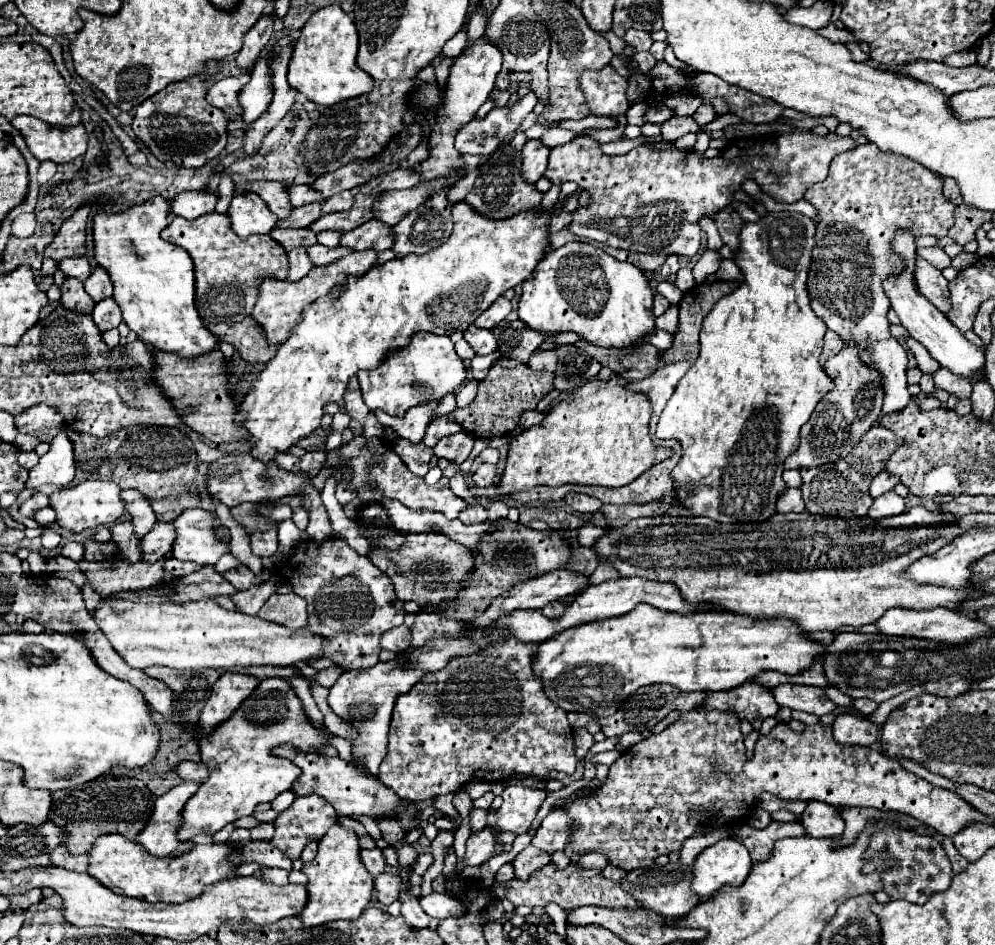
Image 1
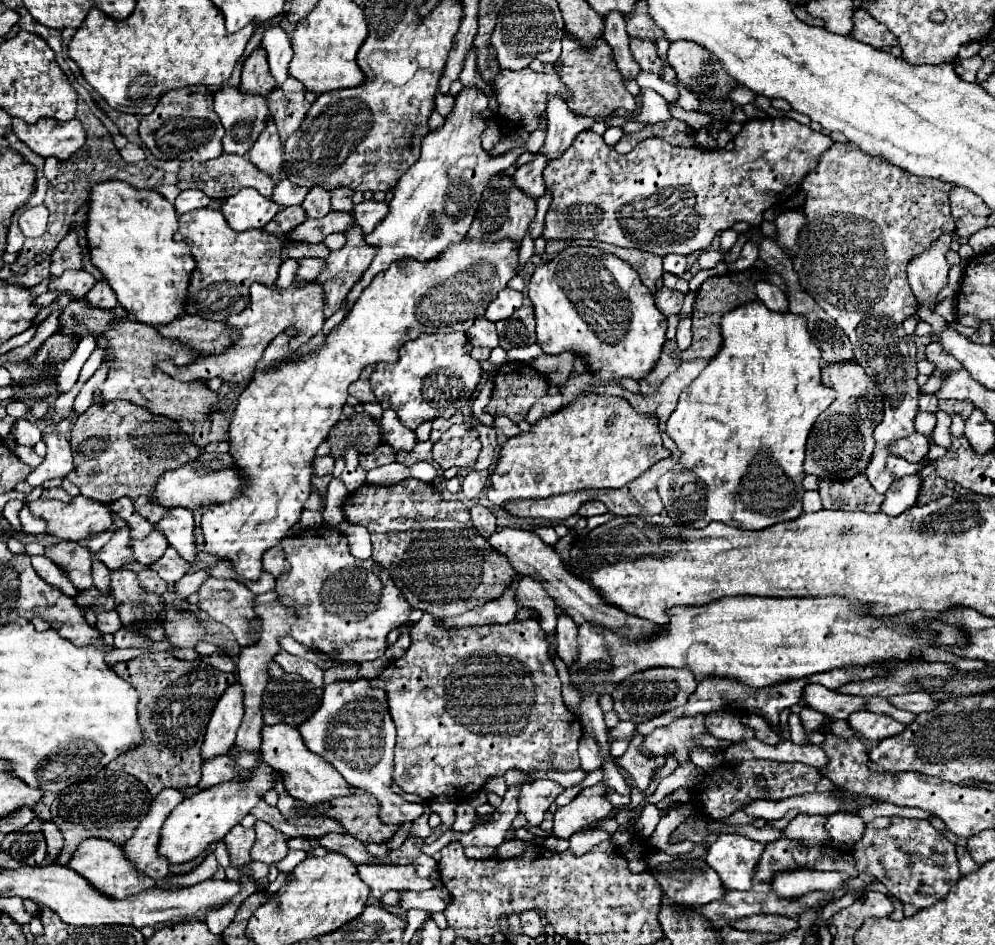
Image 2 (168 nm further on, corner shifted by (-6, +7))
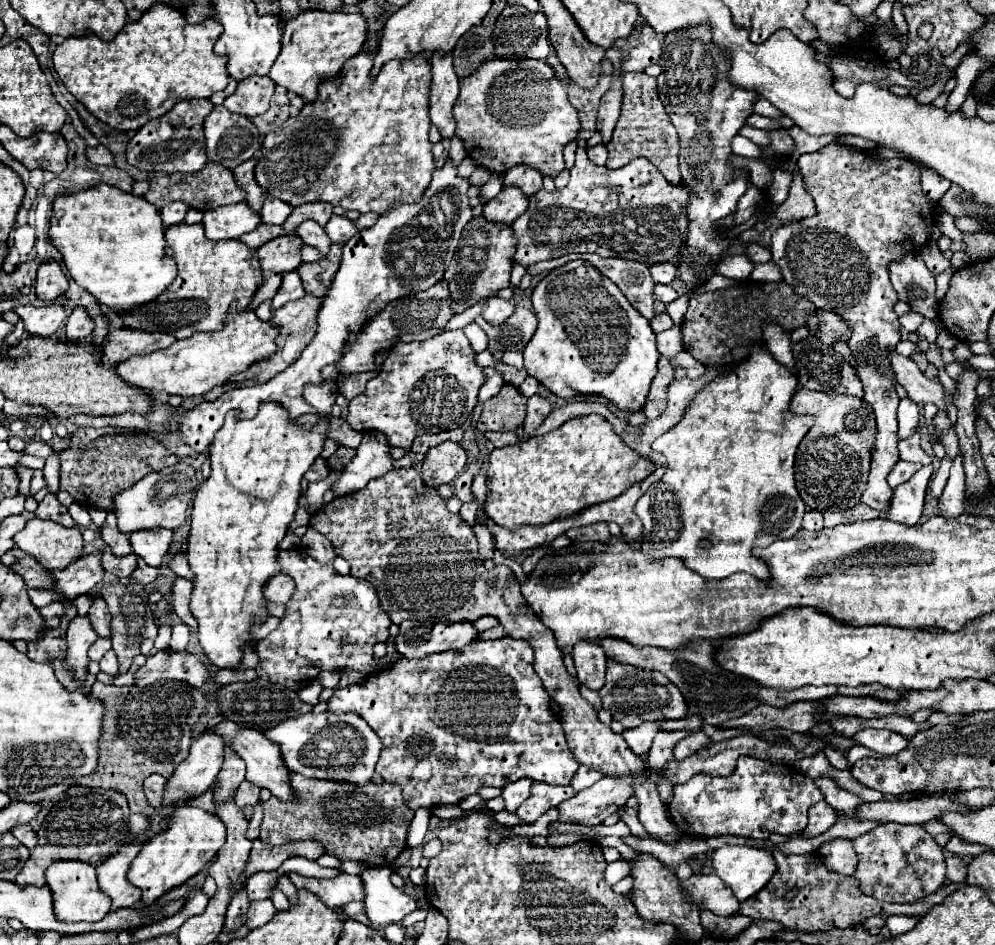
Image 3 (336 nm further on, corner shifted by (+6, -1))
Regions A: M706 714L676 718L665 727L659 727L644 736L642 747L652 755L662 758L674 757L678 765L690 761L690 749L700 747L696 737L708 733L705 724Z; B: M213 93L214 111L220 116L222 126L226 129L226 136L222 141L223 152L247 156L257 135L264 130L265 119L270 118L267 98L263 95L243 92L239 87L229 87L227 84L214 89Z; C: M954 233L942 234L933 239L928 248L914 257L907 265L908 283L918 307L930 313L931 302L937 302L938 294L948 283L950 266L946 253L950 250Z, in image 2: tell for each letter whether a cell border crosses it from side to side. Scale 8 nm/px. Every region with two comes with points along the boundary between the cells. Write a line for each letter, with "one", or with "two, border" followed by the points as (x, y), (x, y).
A: one
B: one
C: one

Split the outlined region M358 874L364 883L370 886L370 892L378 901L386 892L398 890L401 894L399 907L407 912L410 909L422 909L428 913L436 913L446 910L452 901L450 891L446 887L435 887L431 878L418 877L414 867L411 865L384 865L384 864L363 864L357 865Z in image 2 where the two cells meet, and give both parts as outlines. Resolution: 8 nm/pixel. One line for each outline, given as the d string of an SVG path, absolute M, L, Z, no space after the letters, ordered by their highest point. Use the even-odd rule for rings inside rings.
M363 864L357 865L358 874L370 886L370 892L378 901L386 892L398 890L424 891L433 889L431 878L418 877L411 865Z
M435 887L424 891L416 892L405 890L401 893L399 907L407 912L410 909L422 909L428 913L436 913L446 910L452 901L450 891L446 887Z

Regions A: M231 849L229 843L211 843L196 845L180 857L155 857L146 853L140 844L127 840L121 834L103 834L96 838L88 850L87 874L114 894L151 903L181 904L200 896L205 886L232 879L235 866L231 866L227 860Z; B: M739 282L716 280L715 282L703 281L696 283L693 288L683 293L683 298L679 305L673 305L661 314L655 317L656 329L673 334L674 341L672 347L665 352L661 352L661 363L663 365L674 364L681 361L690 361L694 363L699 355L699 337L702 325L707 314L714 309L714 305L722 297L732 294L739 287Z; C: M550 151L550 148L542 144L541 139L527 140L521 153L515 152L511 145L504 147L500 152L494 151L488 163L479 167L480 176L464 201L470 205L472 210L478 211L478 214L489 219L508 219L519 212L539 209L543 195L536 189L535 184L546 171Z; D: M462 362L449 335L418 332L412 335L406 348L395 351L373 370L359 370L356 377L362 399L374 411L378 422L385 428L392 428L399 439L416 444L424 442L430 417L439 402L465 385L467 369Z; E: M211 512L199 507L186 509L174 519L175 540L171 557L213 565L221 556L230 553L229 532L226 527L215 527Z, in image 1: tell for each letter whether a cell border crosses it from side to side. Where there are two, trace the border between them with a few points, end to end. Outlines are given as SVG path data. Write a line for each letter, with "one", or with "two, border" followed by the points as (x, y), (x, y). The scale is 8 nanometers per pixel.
A: one
B: two, border (679, 305), (678, 325), (673, 335)
C: two, border (521, 153), (521, 175), (526, 181), (534, 185)
D: two, border (438, 403), (423, 402), (411, 407), (401, 417), (379, 408), (374, 411)
E: one

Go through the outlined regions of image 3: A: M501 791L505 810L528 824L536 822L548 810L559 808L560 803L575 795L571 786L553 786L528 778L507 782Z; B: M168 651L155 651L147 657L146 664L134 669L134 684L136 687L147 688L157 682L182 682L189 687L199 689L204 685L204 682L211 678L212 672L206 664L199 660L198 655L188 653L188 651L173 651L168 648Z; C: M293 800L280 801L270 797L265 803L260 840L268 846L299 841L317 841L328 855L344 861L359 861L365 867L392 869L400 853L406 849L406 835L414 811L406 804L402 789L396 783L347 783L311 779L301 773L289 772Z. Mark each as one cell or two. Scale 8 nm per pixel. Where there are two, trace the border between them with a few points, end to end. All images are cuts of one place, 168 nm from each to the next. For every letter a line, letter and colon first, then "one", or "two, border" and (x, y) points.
A: two, border (535, 782), (530, 787), (527, 797), (517, 807), (515, 812)
B: one
C: one

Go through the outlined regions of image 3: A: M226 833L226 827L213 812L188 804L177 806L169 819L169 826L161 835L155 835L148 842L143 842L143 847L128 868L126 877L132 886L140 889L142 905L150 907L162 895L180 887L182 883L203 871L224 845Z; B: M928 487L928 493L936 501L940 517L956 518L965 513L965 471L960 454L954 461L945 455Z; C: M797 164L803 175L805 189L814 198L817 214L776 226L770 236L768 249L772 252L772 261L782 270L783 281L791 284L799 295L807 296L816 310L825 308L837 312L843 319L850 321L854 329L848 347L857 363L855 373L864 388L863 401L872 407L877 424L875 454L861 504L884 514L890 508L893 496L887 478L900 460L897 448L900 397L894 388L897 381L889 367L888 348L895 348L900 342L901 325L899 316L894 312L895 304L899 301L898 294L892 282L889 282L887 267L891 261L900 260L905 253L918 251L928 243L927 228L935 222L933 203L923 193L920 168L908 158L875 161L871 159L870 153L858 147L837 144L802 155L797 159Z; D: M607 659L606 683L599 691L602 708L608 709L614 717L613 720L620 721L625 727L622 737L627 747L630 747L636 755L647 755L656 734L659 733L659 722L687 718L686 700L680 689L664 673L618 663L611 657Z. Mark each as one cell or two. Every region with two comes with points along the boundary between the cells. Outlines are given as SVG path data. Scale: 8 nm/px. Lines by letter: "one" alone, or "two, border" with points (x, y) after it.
A: one
B: two, border (952, 461), (949, 467), (949, 477), (937, 500)
C: one
D: two, border (658, 722), (643, 721), (631, 728), (625, 729)

